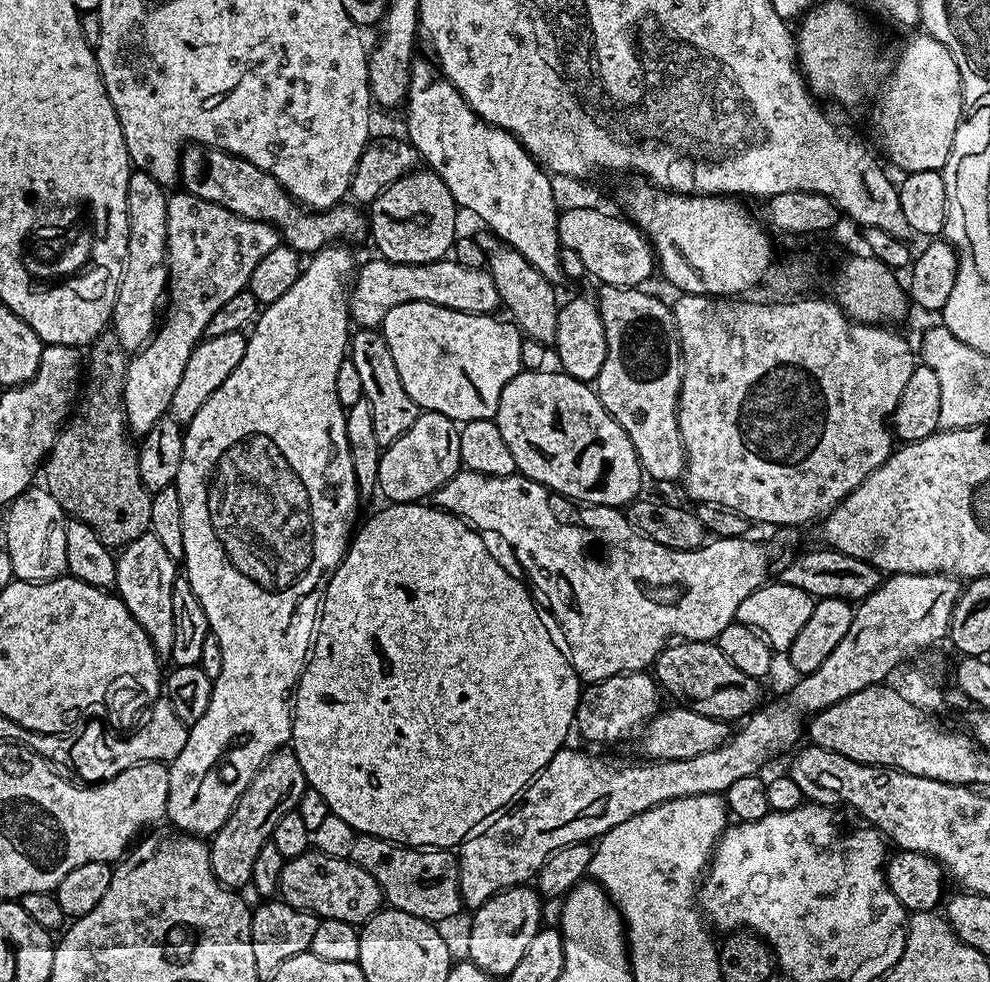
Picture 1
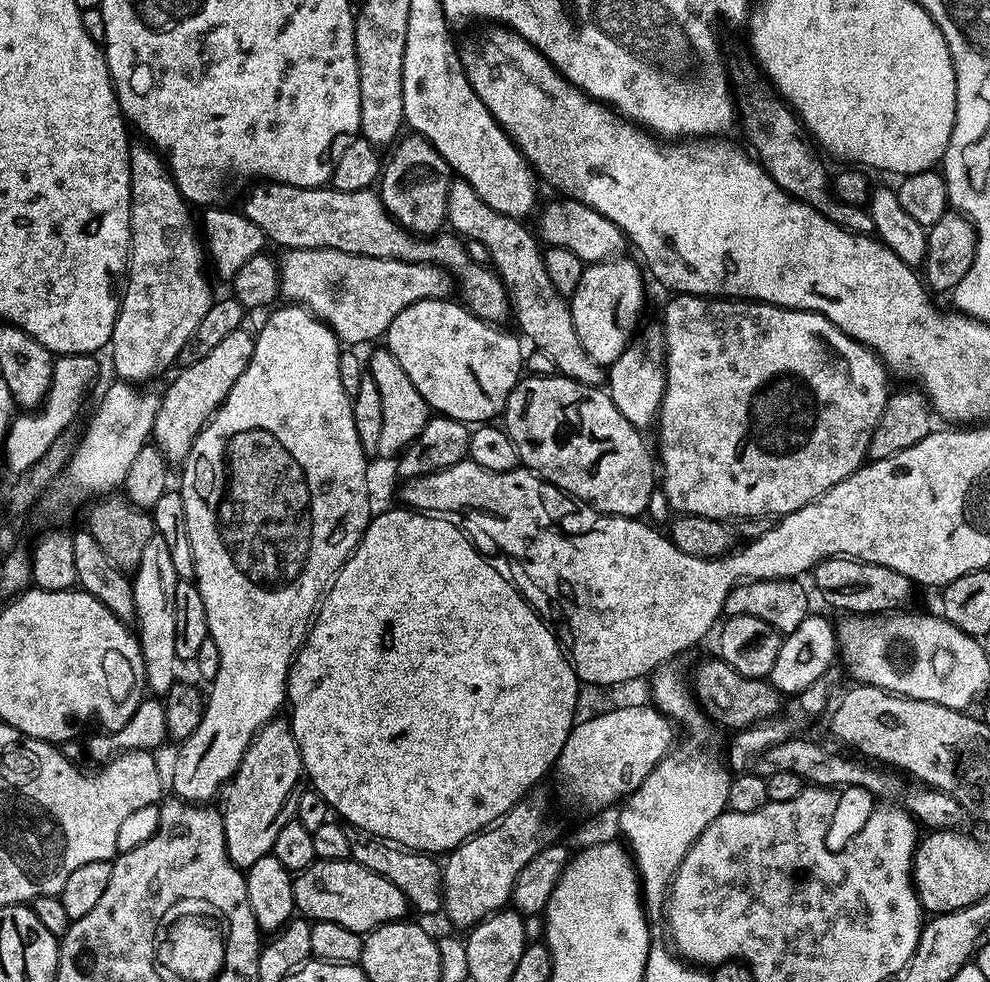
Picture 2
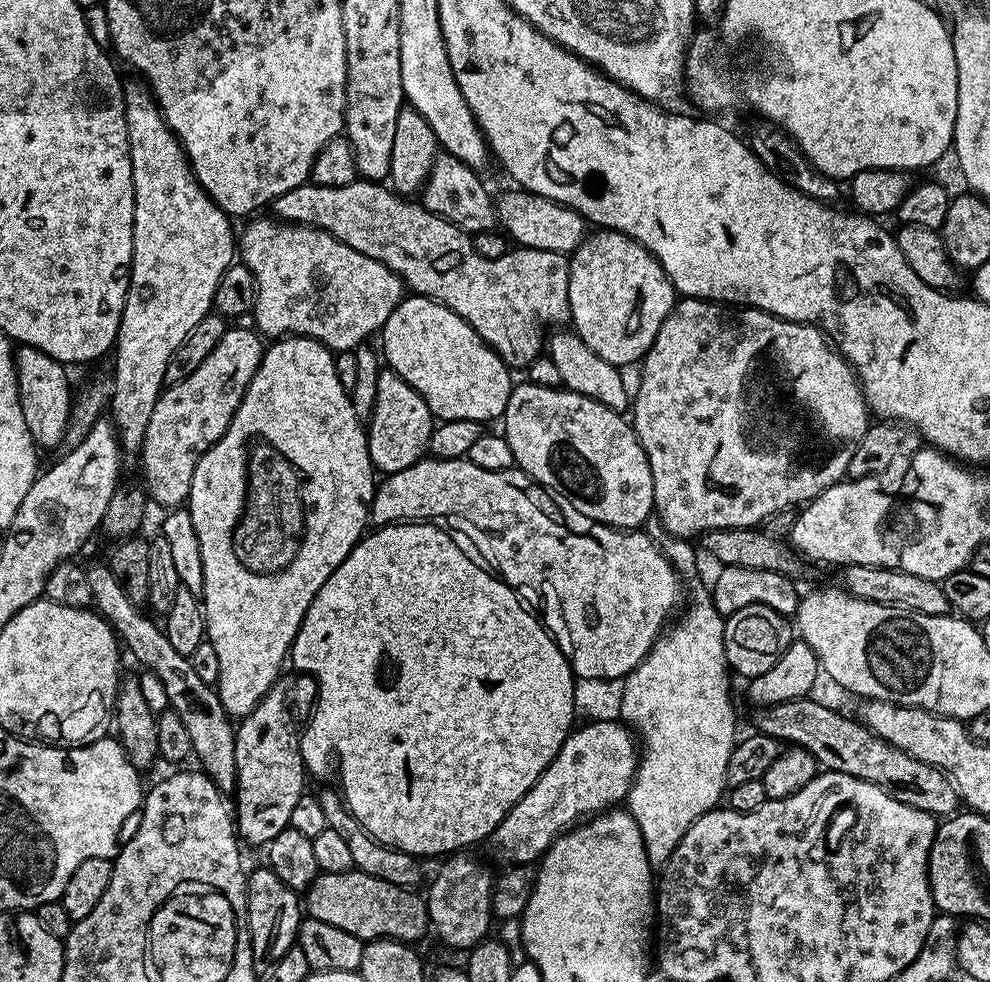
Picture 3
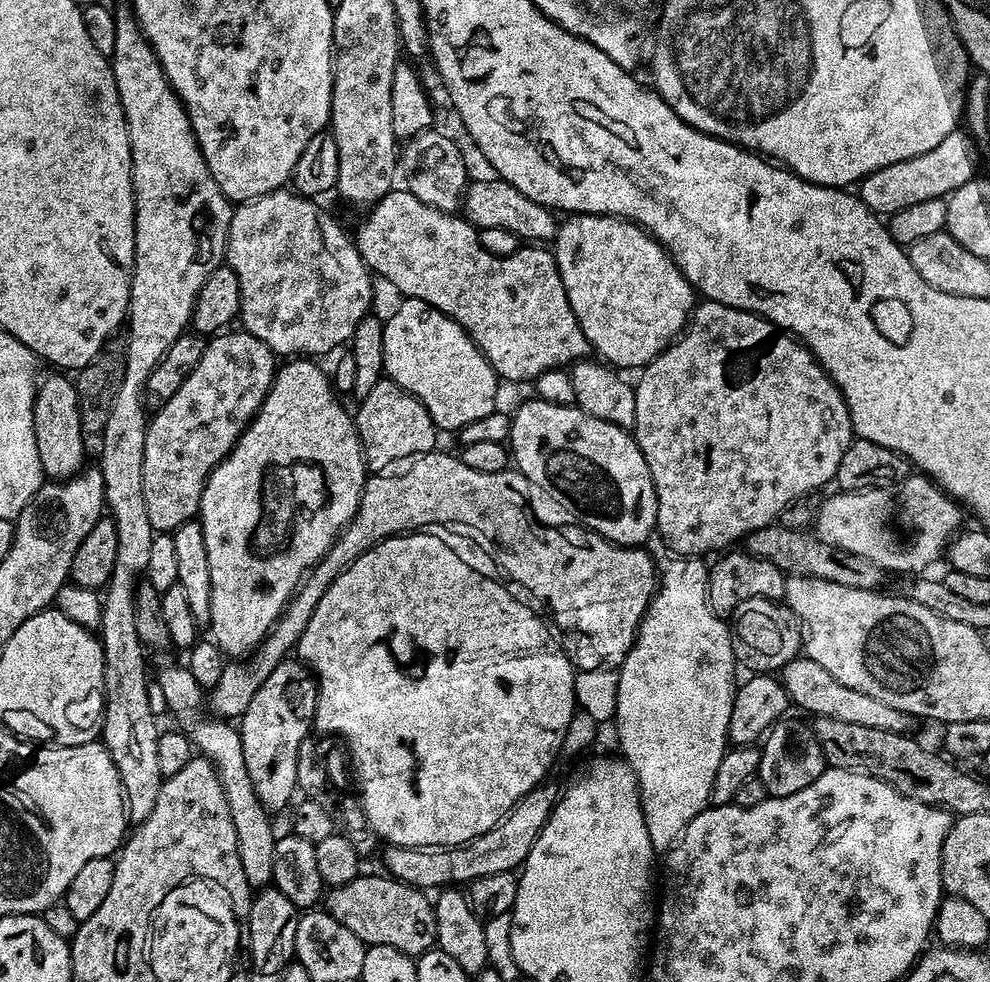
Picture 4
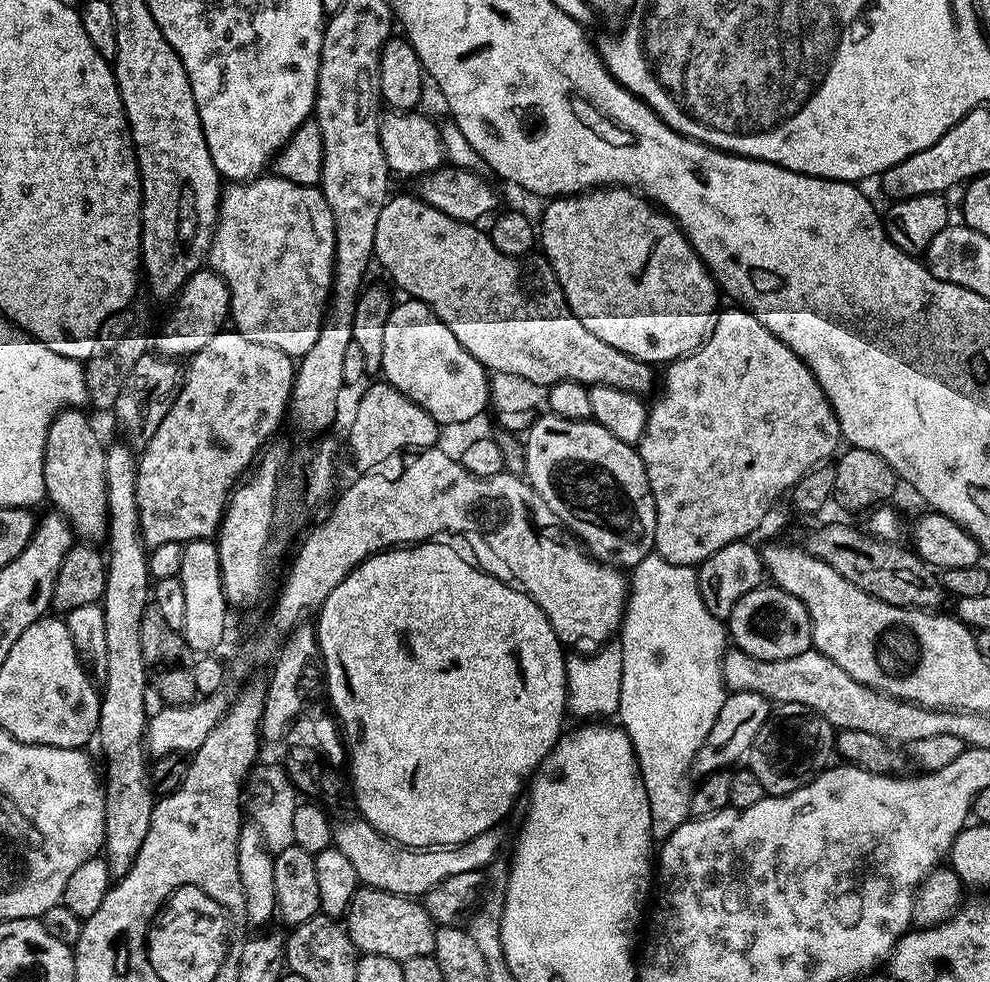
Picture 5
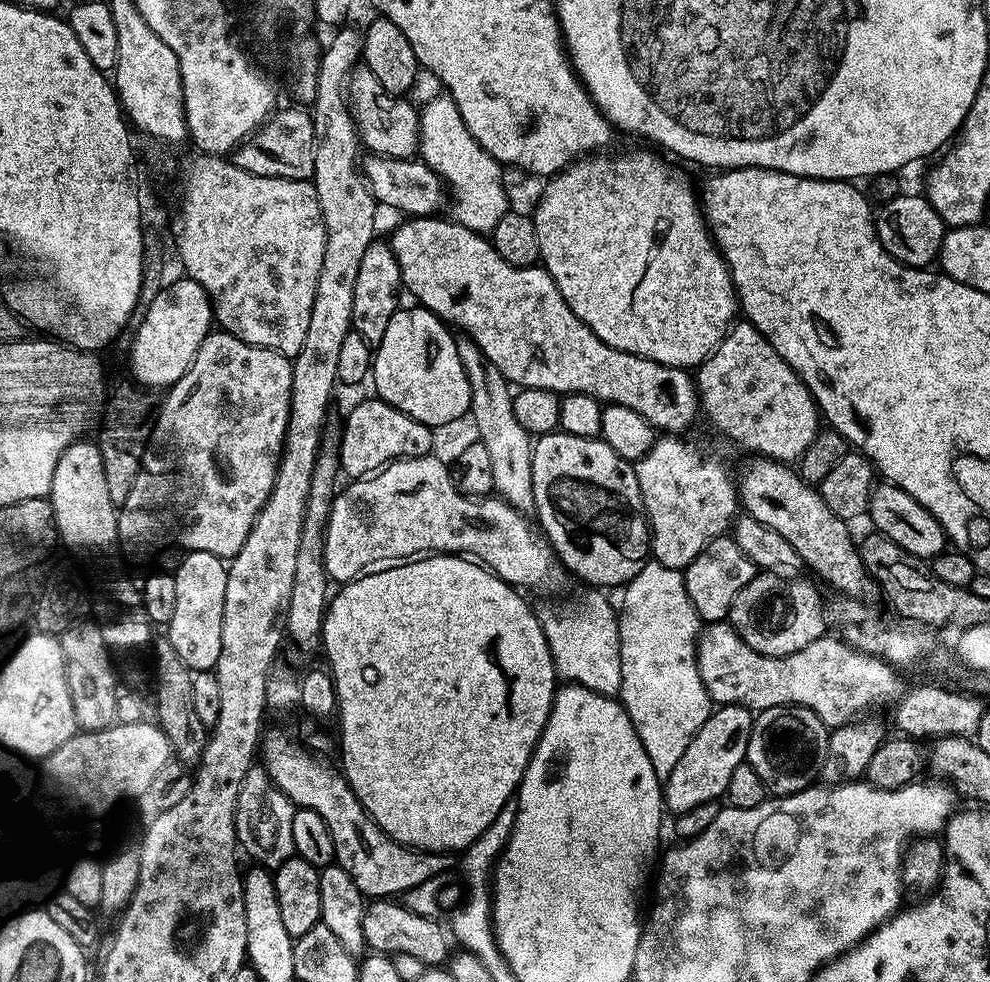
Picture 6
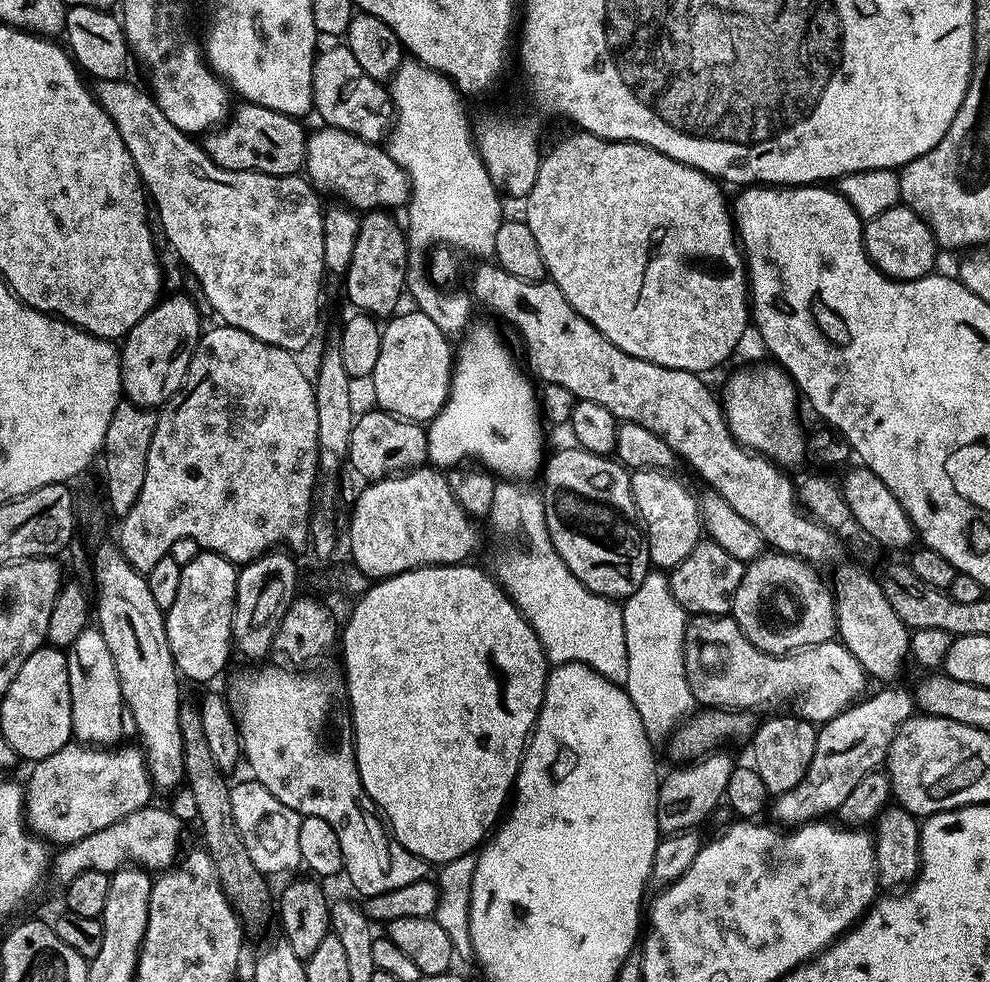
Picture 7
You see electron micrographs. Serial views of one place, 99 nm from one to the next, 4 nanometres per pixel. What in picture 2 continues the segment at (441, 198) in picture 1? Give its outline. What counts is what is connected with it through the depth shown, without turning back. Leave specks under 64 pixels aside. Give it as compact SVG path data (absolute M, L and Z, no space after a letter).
M406 136L397 139L391 149L392 157L389 160L387 157L383 165L378 181L380 201L401 228L414 236L427 238L437 235L443 229L440 227L445 227L448 219L448 188L452 185L454 173L425 136Z

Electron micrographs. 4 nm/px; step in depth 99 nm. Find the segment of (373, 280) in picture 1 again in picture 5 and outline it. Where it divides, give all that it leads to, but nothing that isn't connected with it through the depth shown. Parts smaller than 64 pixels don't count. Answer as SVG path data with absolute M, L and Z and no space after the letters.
M261 174L247 182L229 183L221 191L220 214L206 264L228 287L231 327L250 338L250 342L274 346L293 358L304 356L324 325L335 257L334 218L319 187L295 184L275 174Z

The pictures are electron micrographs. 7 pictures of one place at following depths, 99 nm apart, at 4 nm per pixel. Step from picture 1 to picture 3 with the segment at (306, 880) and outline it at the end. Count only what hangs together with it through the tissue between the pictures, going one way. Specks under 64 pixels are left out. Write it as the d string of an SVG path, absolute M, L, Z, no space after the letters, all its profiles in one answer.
M359 870L320 872L303 893L302 904L311 919L330 922L330 926L339 926L346 934L354 934L365 942L387 939L417 942L430 932L430 921L425 897L414 893Z

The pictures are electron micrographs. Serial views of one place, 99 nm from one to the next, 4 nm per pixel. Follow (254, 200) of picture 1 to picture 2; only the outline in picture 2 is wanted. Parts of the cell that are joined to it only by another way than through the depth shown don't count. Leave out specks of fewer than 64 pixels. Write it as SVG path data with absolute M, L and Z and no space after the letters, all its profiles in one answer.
M267 180L256 182L252 189L244 196L244 209L242 215L245 220L254 222L258 230L264 232L265 241L274 243L280 250L290 248L337 248L350 254L359 256L373 256L374 258L391 258L392 260L405 260L415 264L434 264L437 268L454 277L455 287L458 289L459 299L468 311L473 312L479 320L500 322L500 319L510 312L508 292L504 288L500 277L491 267L475 264L466 254L464 240L456 234L437 234L427 238L412 235L396 223L394 217L382 206L379 191L372 188L362 190L338 190L331 186L323 188L303 188L302 186L286 185L280 181Z

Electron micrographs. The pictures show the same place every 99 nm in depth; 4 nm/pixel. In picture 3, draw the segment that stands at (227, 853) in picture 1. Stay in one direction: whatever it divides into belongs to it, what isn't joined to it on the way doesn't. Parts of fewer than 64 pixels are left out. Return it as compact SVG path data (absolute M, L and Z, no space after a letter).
M281 675L252 713L235 725L234 819L239 839L245 845L268 846L284 828L289 827L290 813L294 811L298 798L306 792L306 769L300 753L300 733L304 731L314 711L318 685L314 676L291 675Z

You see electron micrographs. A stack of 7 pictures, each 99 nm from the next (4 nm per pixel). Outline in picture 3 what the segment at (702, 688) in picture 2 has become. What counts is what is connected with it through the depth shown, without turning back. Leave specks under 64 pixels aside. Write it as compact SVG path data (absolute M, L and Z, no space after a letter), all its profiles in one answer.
M812 699L791 700L760 708L757 711L755 731L773 736L785 745L805 748L821 769L862 778L886 790L898 798L898 802L906 802L906 806L914 806L937 818L947 818L961 807L962 801L956 793L956 787L944 773L906 754L906 750L900 750L898 746L878 738L859 719L852 717L851 720Z

